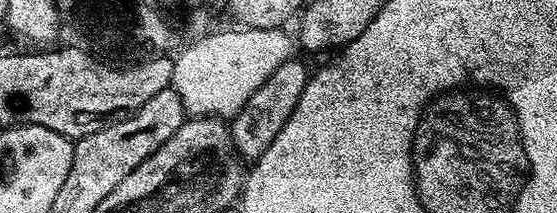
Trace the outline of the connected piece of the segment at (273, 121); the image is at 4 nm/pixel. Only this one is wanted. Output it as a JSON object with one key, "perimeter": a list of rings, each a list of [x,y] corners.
{"perimeter":[[[289,58],[282,65],[273,70],[268,80],[246,102],[243,108],[232,117],[229,125],[230,137],[234,139],[234,147],[243,161],[253,162],[259,160],[272,146],[272,138],[280,134],[284,122],[296,110],[296,102],[300,102],[300,94],[304,94],[304,86],[308,79],[308,71],[297,58]]]}

